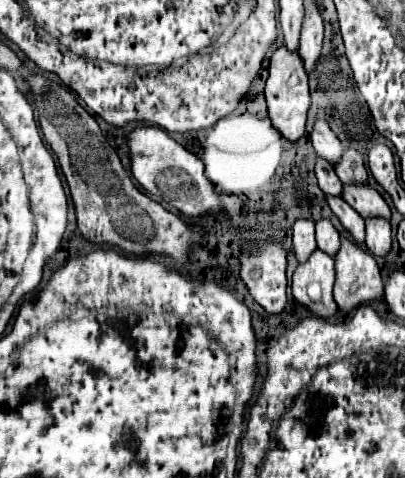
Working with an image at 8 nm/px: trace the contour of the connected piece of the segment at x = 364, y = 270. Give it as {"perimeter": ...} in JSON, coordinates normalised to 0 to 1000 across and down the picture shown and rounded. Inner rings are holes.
{"perimeter":[[[842,498],[837,536],[827,536],[827,632],[842,653],[862,657],[872,644],[946,628],[946,586],[936,556],[916,531],[906,531],[877,506]]]}

